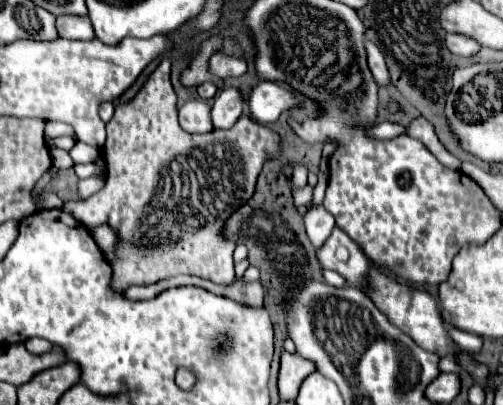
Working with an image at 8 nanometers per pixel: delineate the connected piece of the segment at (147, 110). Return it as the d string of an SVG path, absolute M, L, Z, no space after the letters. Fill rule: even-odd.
M170 60L160 62L160 66L150 74L132 102L116 106L112 120L106 124L106 132L108 138L102 148L108 164L106 186L86 200L65 203L63 210L82 224L108 224L112 230L118 232L120 238L116 248L116 262L112 264L112 284L116 286L116 290L122 292L132 284L156 284L178 274L192 274L228 286L234 280L232 252L236 244L224 240L220 236L220 230L226 218L242 204L246 204L254 194L256 178L264 162L280 152L280 136L274 130L252 122L246 114L240 116L236 126L230 130L214 130L208 136L184 132L178 124L176 94L170 84ZM180 174L186 174L186 178L190 176L190 180L182 180Z

